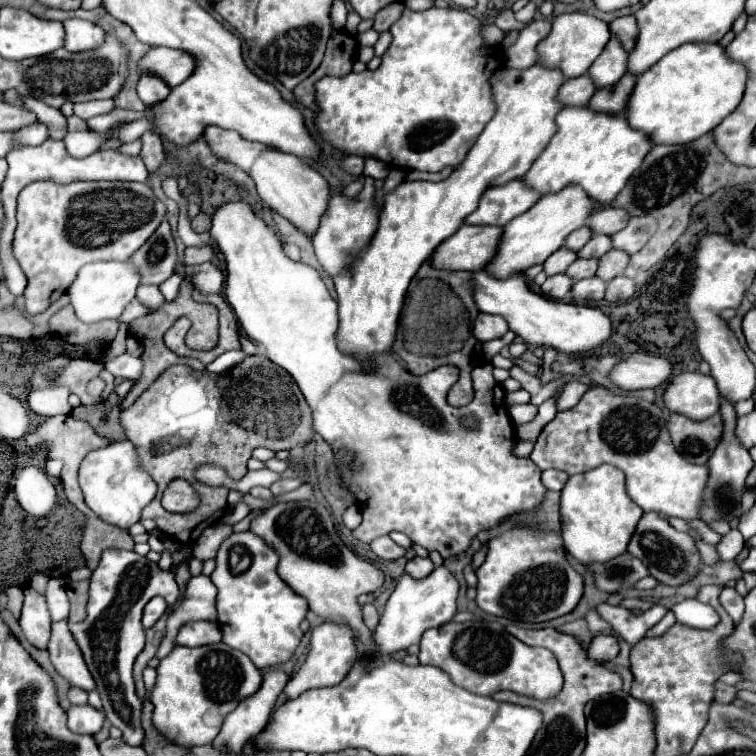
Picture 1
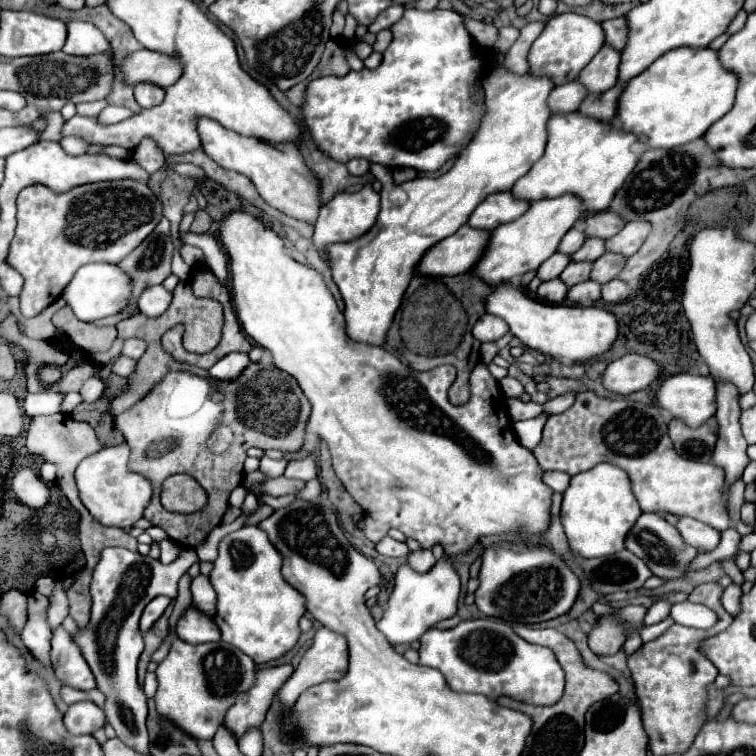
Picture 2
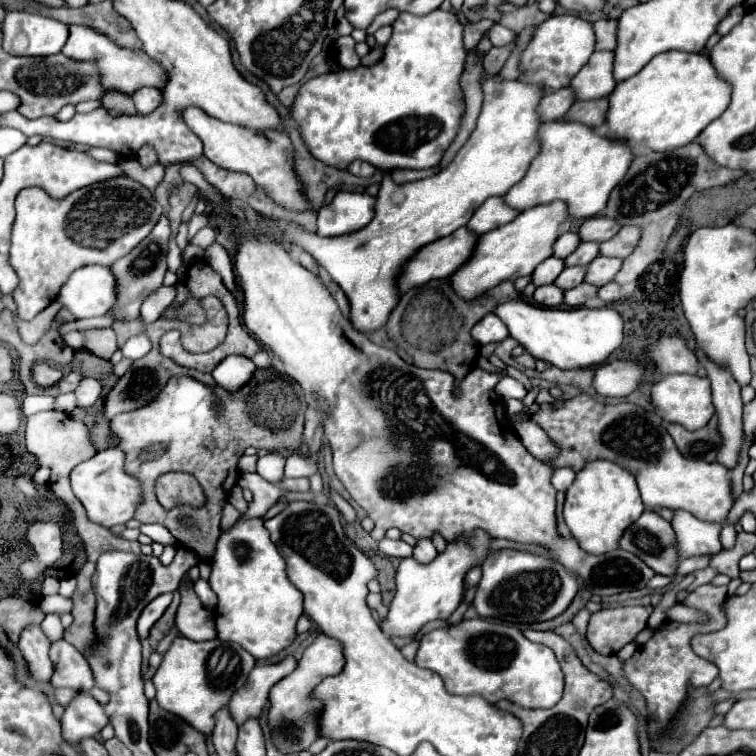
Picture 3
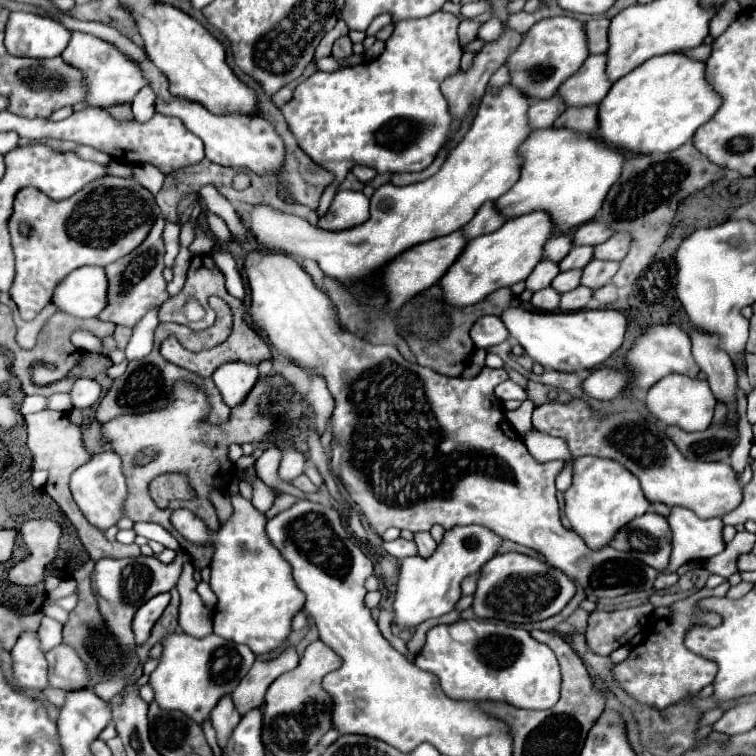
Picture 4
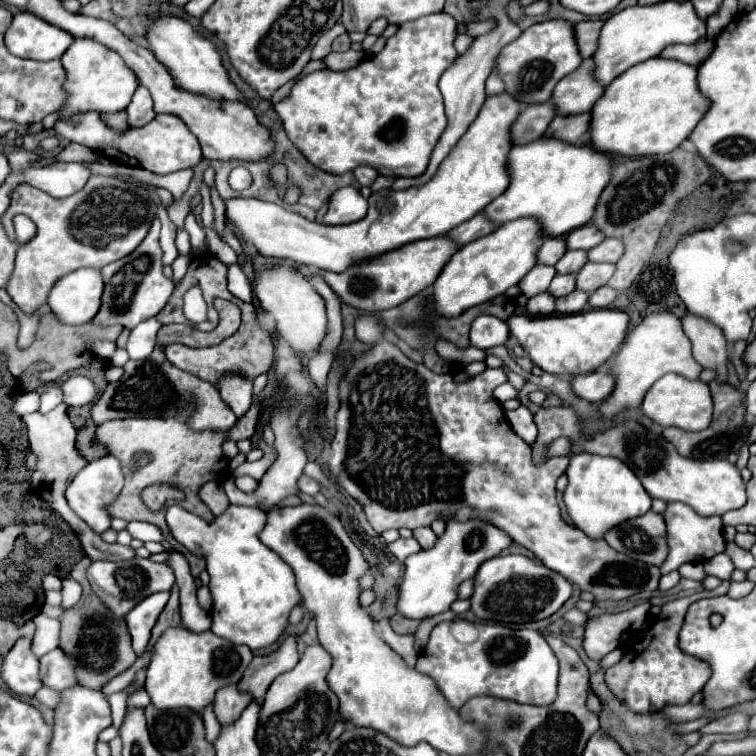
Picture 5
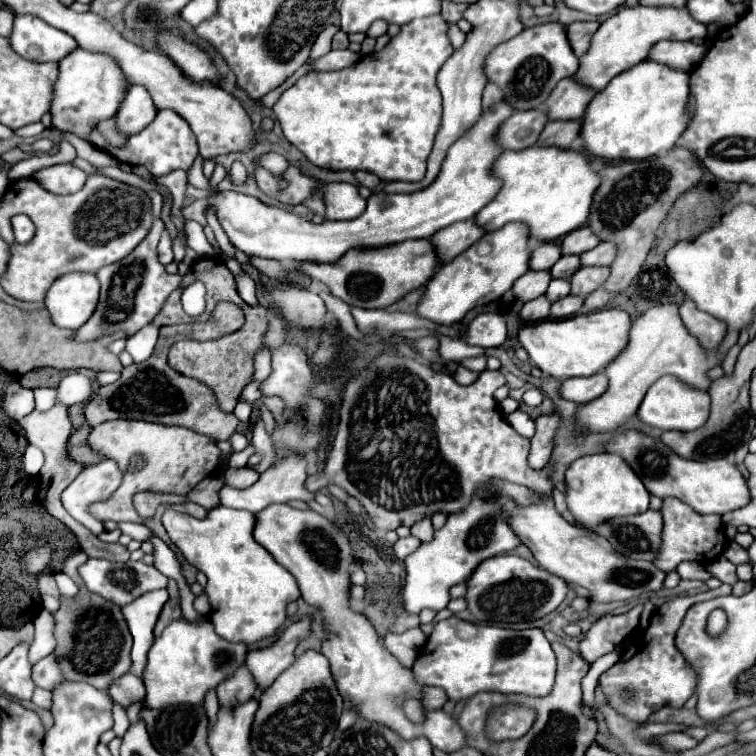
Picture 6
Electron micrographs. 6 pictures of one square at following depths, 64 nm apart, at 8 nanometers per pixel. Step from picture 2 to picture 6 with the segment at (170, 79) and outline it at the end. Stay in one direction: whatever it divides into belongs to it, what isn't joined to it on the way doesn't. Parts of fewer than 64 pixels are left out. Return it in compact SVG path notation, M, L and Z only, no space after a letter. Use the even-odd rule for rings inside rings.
M76 46L60 60L60 76L54 86L54 102L50 108L54 128L86 138L92 126L118 112L128 88L130 82L126 80L116 58Z

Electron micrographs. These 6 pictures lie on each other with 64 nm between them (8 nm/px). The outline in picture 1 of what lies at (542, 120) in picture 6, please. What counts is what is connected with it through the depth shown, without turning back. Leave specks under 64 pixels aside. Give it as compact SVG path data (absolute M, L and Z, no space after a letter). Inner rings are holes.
M584 74L584 76L570 78L564 82L564 86L560 88L560 100L564 106L584 106L588 104L588 100L594 96L596 90L598 88L592 82L592 78Z

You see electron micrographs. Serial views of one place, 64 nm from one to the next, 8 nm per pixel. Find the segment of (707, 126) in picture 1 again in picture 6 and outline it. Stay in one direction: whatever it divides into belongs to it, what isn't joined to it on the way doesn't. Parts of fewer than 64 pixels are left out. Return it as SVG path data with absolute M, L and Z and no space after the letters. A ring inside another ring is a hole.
M644 60L596 94L582 118L582 142L590 156L604 160L642 160L660 150L672 150L690 124L690 72Z

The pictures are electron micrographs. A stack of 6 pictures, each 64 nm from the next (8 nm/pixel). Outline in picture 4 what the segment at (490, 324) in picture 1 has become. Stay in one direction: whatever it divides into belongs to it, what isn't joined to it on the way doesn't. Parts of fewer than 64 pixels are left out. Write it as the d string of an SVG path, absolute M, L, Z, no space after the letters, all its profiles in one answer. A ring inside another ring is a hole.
M482 316L470 332L476 348L490 348L508 338L508 330L498 316Z

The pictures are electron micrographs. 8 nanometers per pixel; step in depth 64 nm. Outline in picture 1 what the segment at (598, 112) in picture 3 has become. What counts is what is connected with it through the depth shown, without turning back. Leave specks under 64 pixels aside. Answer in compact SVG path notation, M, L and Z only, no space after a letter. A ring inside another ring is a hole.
M624 74L622 80L608 88L600 88L596 96L590 100L590 108L596 112L608 112L608 114L624 114L628 106L628 98L636 86L638 76L636 74Z

